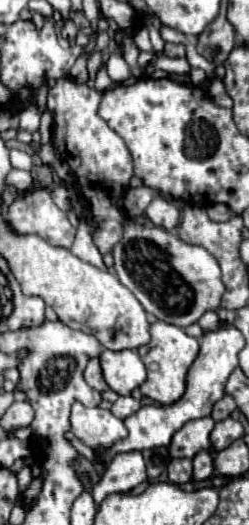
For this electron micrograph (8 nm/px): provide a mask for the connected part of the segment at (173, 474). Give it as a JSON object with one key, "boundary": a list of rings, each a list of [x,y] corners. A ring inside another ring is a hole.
{"boundary":[[[171,459],[169,467],[167,467],[167,477],[171,483],[183,485],[187,481],[191,481],[191,459]]]}

